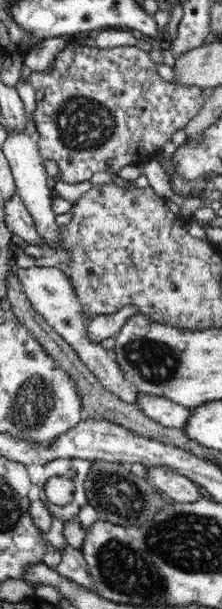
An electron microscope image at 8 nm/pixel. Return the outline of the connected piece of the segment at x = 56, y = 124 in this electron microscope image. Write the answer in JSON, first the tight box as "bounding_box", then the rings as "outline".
{"bounding_box":[28,44,205,183],"outline":[[[93,44],[84,46],[68,45],[58,52],[54,62],[48,69],[42,71],[32,70],[28,79],[35,89],[36,109],[32,113],[33,123],[37,128],[35,138],[40,155],[44,160],[54,160],[59,167],[58,180],[64,183],[82,183],[90,180],[94,173],[106,172],[110,175],[118,174],[125,165],[143,165],[158,154],[167,141],[171,141],[172,135],[178,130],[185,130],[188,123],[198,115],[205,104],[205,96],[202,88],[194,85],[182,85],[166,81],[159,73],[157,64],[150,58],[150,54],[137,46],[117,46],[112,48],[100,48]]]}

